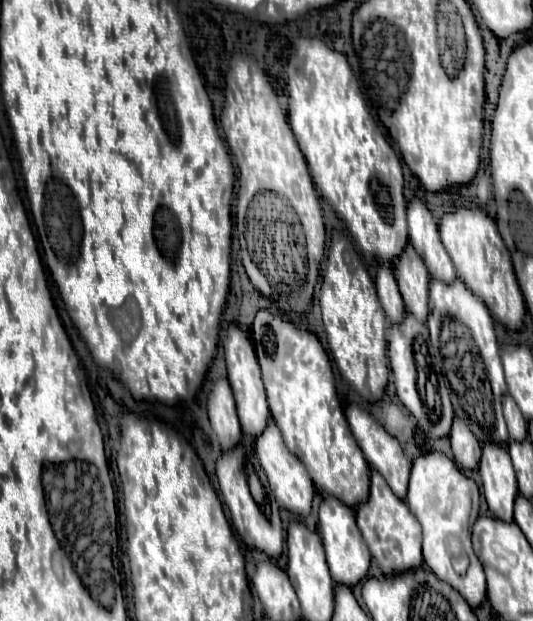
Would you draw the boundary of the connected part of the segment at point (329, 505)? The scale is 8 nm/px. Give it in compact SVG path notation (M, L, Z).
M326 497L320 505L320 537L334 581L352 587L366 577L370 569L370 551L366 549L366 541L362 541L362 533L358 533L352 507L342 505L342 501L338 501L336 497Z

